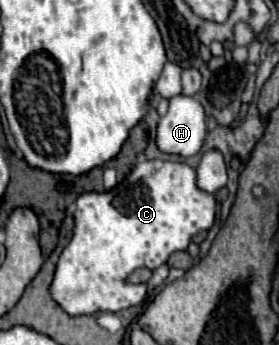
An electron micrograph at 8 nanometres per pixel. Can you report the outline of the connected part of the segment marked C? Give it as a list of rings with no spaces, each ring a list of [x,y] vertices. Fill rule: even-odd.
[[[139,160],[132,172],[120,184],[108,192],[86,192],[76,200],[74,212],[74,236],[70,244],[58,258],[54,282],[50,286],[52,298],[70,314],[96,314],[96,312],[120,312],[130,306],[138,306],[146,300],[148,286],[146,284],[130,284],[128,276],[136,268],[158,268],[166,264],[168,256],[178,250],[186,250],[192,236],[210,230],[216,220],[216,198],[198,190],[196,170],[182,162],[166,162],[166,160]]]

